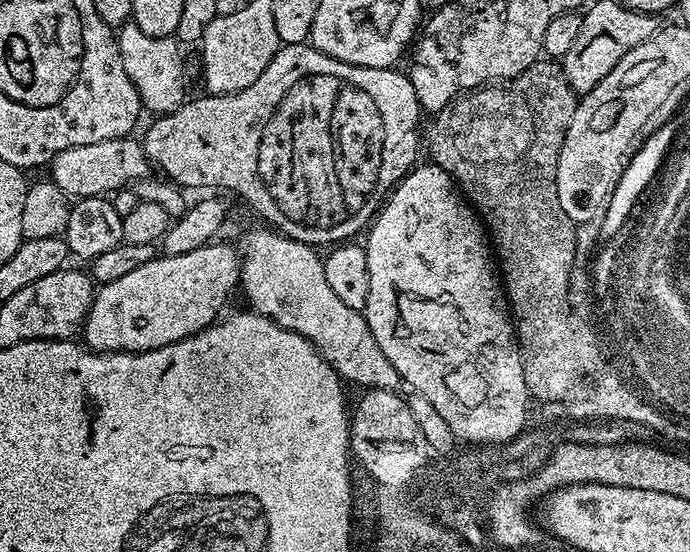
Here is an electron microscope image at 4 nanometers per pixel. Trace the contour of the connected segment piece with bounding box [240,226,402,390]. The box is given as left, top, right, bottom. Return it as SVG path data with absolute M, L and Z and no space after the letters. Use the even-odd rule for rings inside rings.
M259 226L242 248L240 284L251 311L265 316L291 332L307 338L340 375L341 381L357 384L360 390L396 390L402 381L398 370L374 342L374 334L359 308L346 306L326 282L321 253L313 245L292 240L276 230Z

